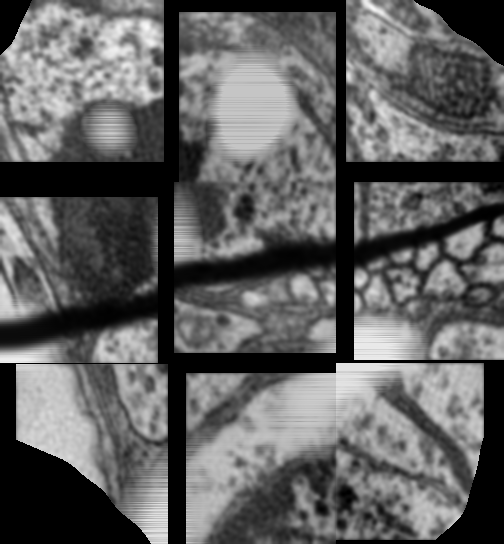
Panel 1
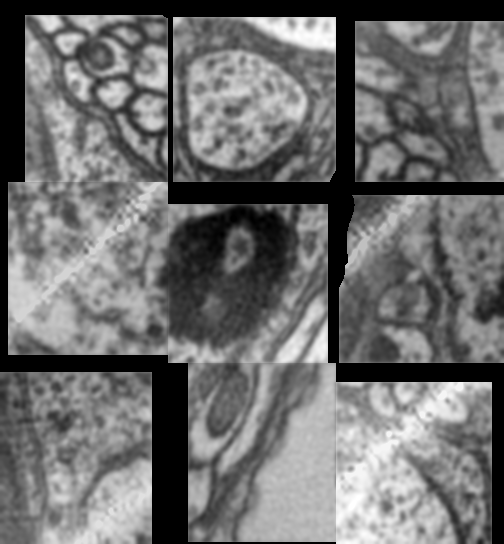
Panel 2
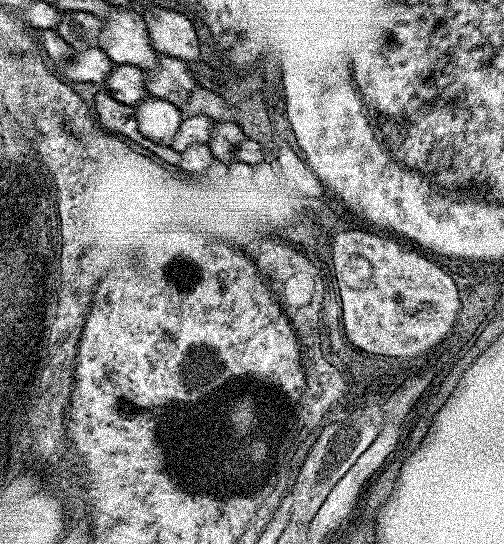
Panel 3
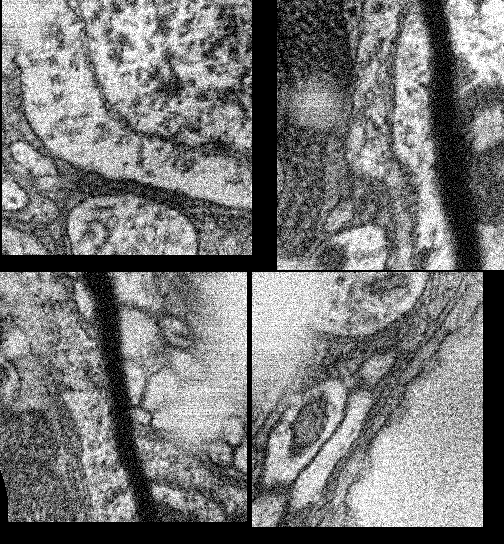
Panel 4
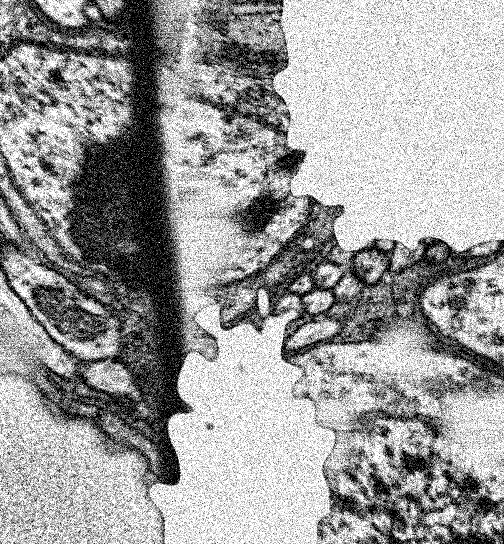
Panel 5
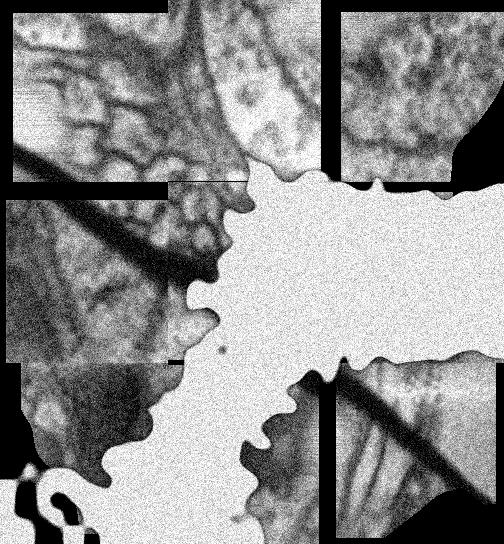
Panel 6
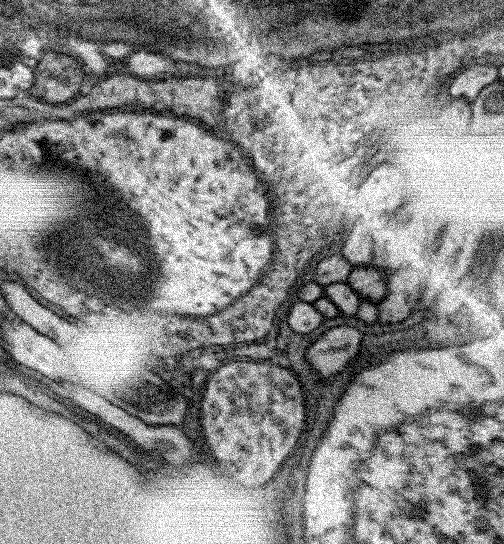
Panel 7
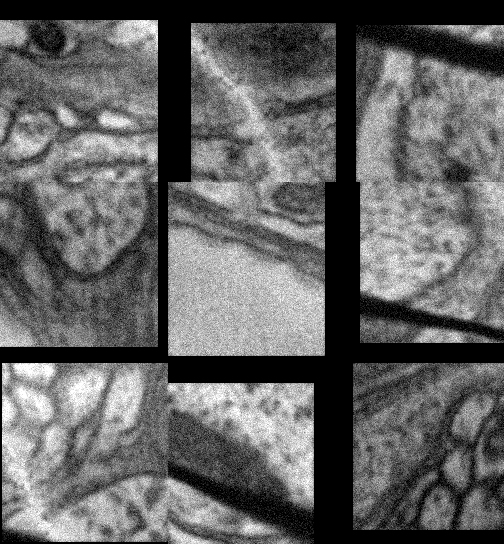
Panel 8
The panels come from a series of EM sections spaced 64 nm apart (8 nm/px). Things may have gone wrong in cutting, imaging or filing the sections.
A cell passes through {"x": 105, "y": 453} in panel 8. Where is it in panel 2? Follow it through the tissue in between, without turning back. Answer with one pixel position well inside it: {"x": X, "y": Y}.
{"x": 375, "y": 73}

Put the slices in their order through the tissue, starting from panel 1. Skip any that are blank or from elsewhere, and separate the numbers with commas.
1, 5, 3, 4, 6, 2, 7, 8

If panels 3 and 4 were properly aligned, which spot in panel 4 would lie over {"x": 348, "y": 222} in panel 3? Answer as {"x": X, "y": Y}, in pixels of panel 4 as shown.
{"x": 82, "y": 190}

